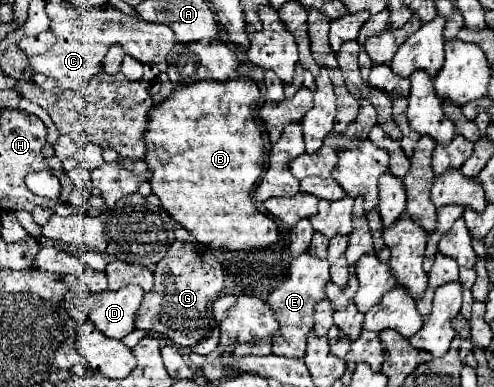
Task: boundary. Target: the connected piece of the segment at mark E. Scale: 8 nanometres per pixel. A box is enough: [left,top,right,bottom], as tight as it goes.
[267,252,329,358]

